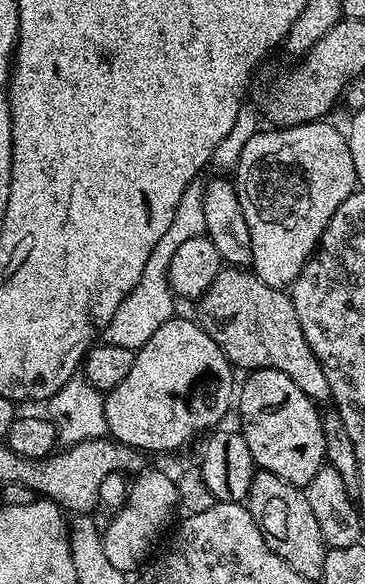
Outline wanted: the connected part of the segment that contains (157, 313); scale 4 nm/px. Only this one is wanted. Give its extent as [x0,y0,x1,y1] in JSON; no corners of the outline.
[103,180,205,351]

